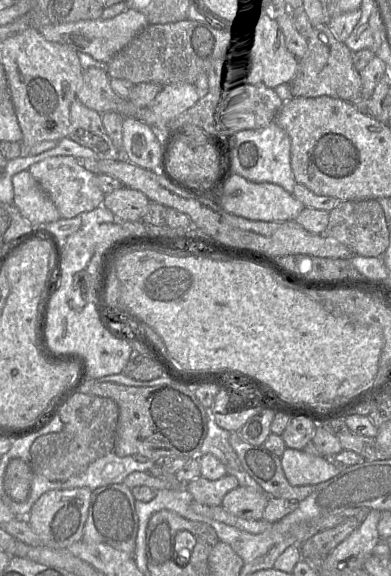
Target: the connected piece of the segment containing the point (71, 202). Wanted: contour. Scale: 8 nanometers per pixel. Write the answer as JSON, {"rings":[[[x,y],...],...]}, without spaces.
{"rings":[[[53,156],[32,164],[28,171],[58,209],[61,218],[72,218],[103,204],[104,192],[96,184],[96,172],[89,163],[73,156]]]}

